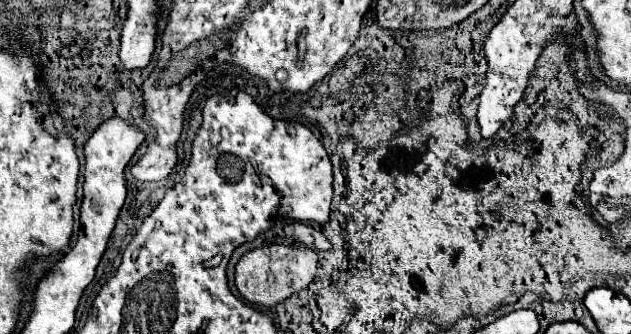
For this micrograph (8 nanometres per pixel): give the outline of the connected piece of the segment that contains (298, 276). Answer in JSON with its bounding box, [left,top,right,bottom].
[236,243,317,307]

